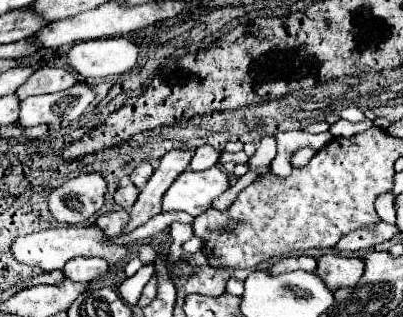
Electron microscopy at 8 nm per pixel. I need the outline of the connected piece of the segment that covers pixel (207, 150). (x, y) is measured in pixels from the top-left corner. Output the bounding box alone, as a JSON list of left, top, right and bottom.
[191,145,219,171]

